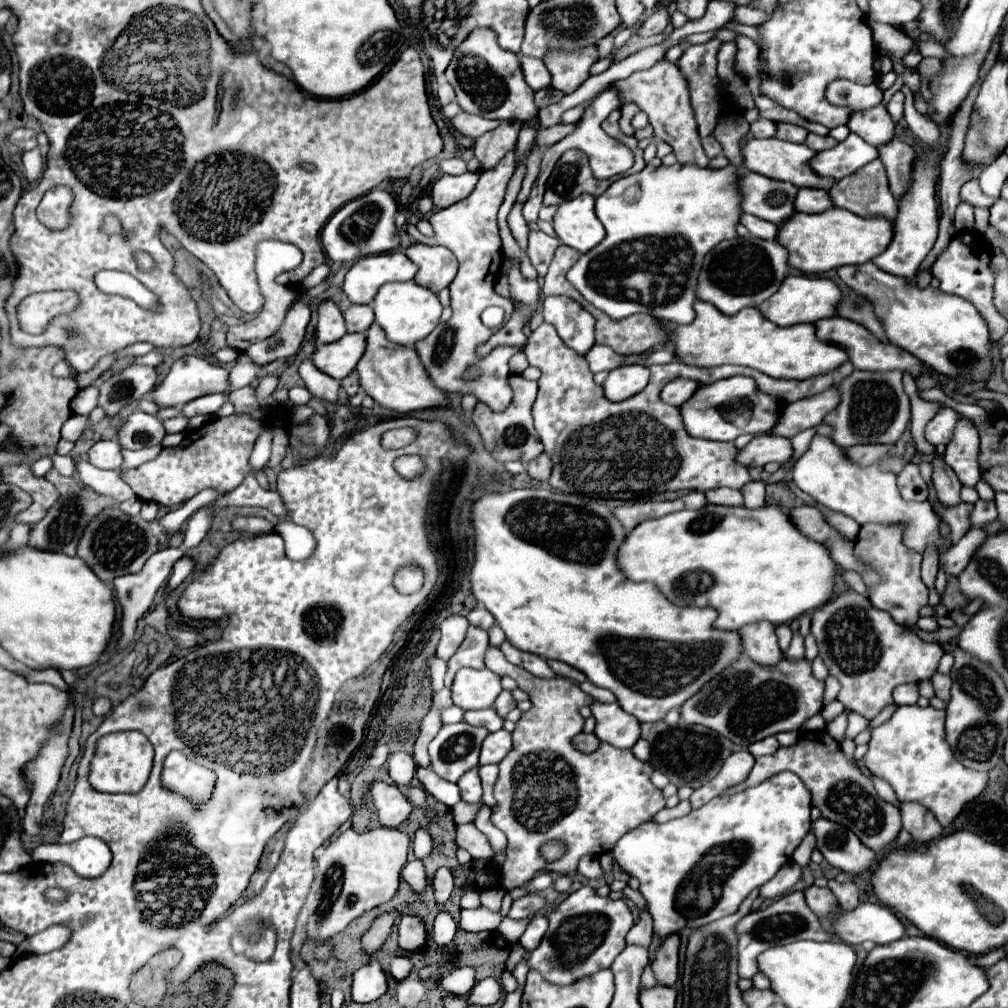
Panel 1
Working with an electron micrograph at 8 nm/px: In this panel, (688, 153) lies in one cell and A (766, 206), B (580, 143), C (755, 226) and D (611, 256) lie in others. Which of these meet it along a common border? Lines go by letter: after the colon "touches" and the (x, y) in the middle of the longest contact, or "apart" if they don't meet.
A: apart
B: touches (617, 93)
C: apart
D: touches (691, 164)

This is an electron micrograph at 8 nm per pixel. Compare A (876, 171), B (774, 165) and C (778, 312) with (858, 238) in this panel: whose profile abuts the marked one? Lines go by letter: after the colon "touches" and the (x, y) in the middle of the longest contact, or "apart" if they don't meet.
A: touches (861, 216)
B: apart
C: touches (807, 274)

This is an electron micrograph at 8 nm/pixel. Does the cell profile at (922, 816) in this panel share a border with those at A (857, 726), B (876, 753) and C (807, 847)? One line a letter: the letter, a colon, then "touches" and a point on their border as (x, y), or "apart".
A: apart
B: touches (927, 810)
C: apart

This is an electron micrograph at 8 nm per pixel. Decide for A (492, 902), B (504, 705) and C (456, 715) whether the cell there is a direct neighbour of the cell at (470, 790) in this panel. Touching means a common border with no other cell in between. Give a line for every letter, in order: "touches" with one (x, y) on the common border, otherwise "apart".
A: apart
B: apart
C: apart

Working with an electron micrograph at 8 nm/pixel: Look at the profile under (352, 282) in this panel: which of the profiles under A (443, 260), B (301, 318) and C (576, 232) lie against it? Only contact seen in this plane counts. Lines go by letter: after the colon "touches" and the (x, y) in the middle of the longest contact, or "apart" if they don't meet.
A: touches (413, 264)
B: apart
C: apart

